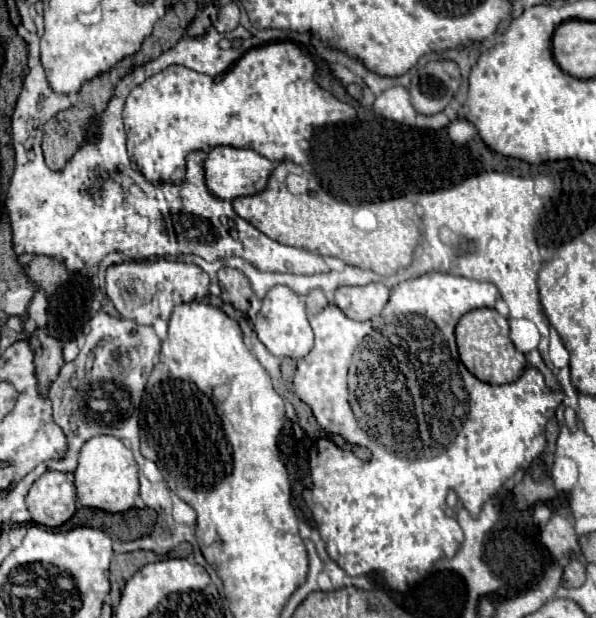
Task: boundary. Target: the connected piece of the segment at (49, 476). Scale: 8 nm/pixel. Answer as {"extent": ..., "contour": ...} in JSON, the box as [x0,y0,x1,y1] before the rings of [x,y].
{"extent":[25,470,77,528],"contour":[[[49,470],[33,482],[25,502],[35,524],[49,528],[61,526],[77,510],[75,484],[67,474]]]}

